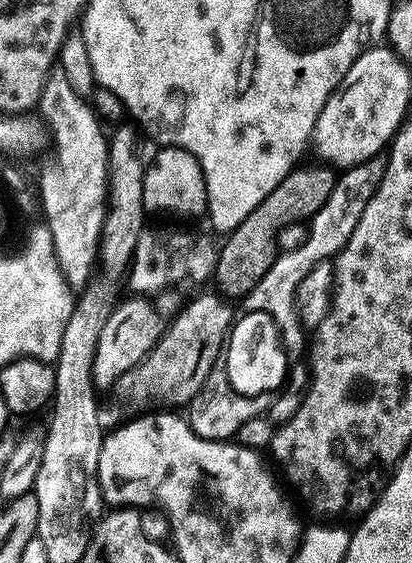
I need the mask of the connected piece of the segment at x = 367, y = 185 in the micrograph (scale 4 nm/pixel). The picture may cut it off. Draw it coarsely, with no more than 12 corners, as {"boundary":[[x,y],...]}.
{"boundary":[[378,156],[340,173],[306,242],[278,253],[249,306],[297,318],[297,289],[341,253],[385,172]]}

